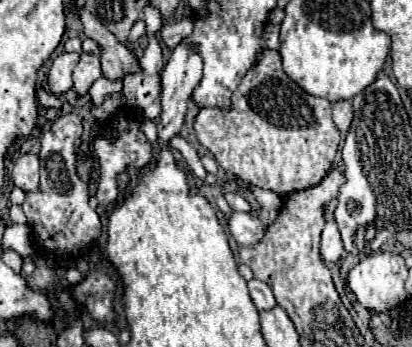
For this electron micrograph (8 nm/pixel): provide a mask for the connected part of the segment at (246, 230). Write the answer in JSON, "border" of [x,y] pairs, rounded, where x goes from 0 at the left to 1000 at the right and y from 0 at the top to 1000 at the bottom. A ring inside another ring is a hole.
{"border":[[[570,602],[561,608],[551,654],[580,706],[619,706],[643,677],[643,648],[619,620]]]}

